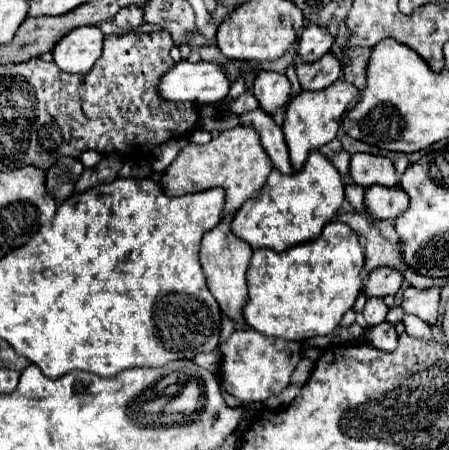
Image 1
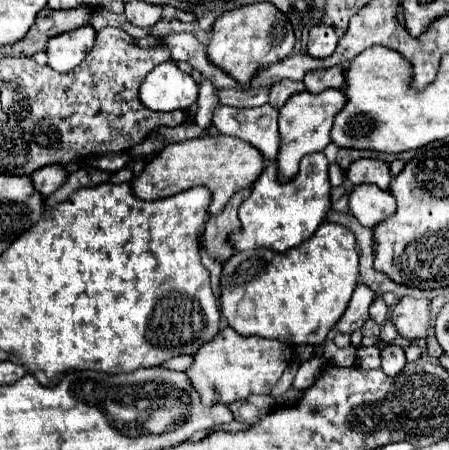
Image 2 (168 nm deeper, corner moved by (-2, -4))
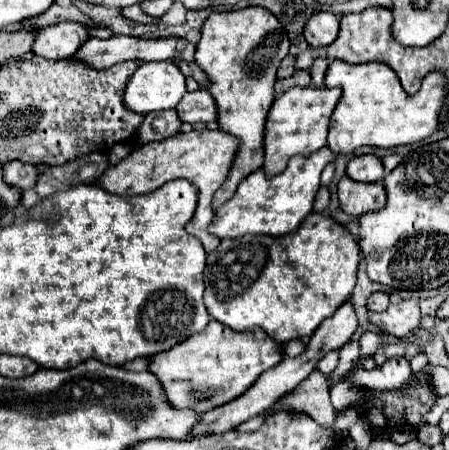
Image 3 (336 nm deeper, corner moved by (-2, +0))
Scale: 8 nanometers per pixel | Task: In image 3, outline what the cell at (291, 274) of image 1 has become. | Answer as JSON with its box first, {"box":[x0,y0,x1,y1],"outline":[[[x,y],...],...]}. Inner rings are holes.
{"box":[204,212,360,342],"outline":[[[312,212],[304,218],[300,228],[288,236],[246,234],[232,240],[222,240],[216,250],[206,256],[204,268],[204,304],[210,316],[232,330],[246,330],[260,326],[272,340],[288,342],[306,336],[306,330],[316,330],[322,320],[330,318],[352,294],[356,286],[356,272],[360,262],[360,248],[354,236],[326,214]]]}

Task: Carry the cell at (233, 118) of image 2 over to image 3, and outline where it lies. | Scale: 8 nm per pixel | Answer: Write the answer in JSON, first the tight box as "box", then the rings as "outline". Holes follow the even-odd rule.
{"box":[176,88,216,122],"outline":[[[200,88],[192,94],[184,94],[184,100],[176,106],[178,118],[182,122],[214,122],[216,120],[216,104],[208,90]]]}

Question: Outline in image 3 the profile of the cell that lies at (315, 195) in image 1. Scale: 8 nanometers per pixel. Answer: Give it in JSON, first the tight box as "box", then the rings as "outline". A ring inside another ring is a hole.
{"box":[206,146,334,238],"outline":[[[324,146],[312,156],[294,156],[288,162],[288,168],[272,180],[264,176],[262,168],[260,172],[252,172],[252,176],[246,176],[240,182],[234,196],[214,214],[206,230],[218,238],[238,238],[244,234],[284,236],[288,232],[294,232],[312,212],[312,202],[320,188],[320,174],[326,164],[334,162],[334,158],[334,152]]]}

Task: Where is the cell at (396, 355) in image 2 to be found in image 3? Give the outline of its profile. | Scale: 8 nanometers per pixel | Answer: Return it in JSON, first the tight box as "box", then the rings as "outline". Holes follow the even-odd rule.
{"box":[350,358,412,392],"outline":[[[392,358],[384,362],[384,366],[378,370],[374,368],[374,370],[354,372],[350,376],[350,384],[366,388],[366,390],[386,392],[386,390],[402,388],[410,380],[410,376],[412,376],[410,362],[406,358]]]}

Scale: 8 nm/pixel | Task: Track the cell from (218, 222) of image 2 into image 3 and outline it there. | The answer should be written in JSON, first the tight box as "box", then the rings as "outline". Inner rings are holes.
{"box":[194,8,290,212],"outline":[[[264,8],[212,12],[202,26],[202,38],[196,44],[194,60],[204,70],[208,78],[208,92],[216,100],[218,128],[222,132],[236,136],[240,142],[228,178],[224,180],[222,188],[214,194],[214,212],[236,192],[236,186],[250,172],[262,168],[266,114],[274,100],[276,70],[288,54],[288,48],[290,40],[286,30],[278,22],[278,18]]]}

